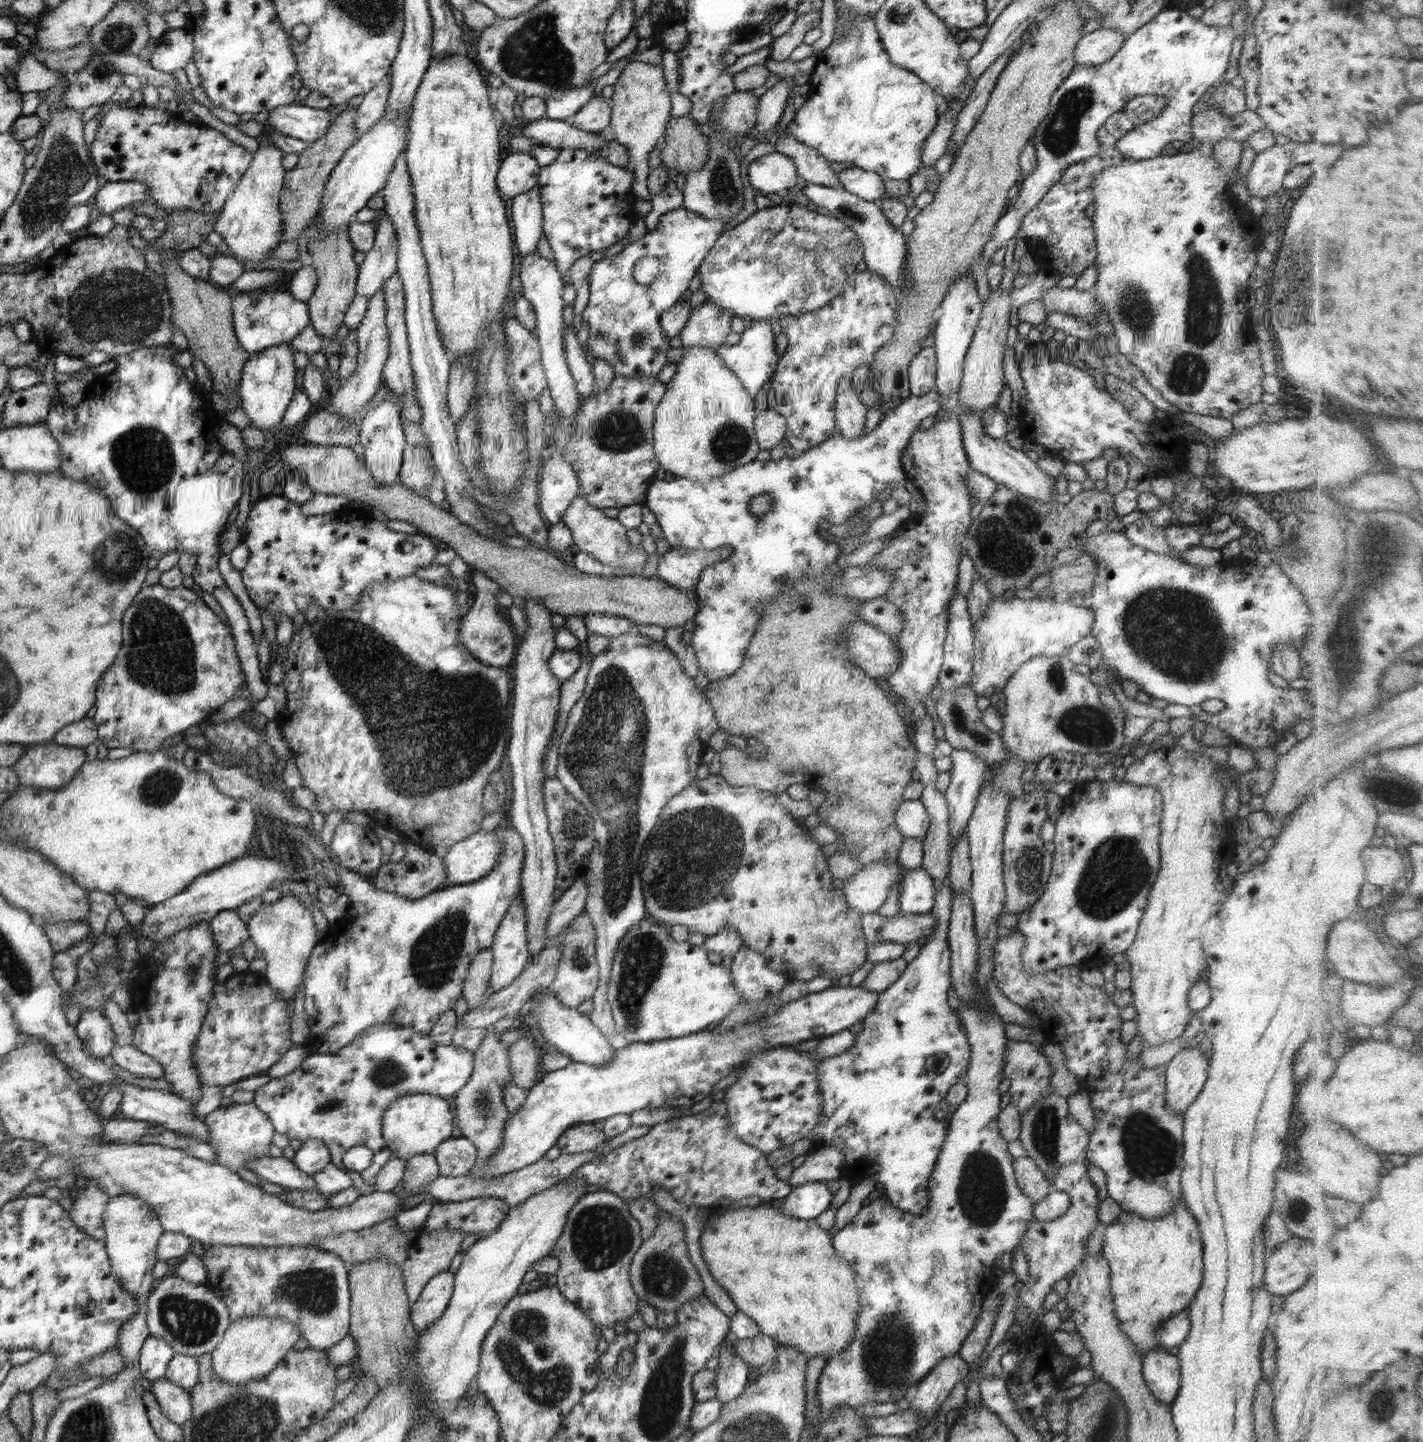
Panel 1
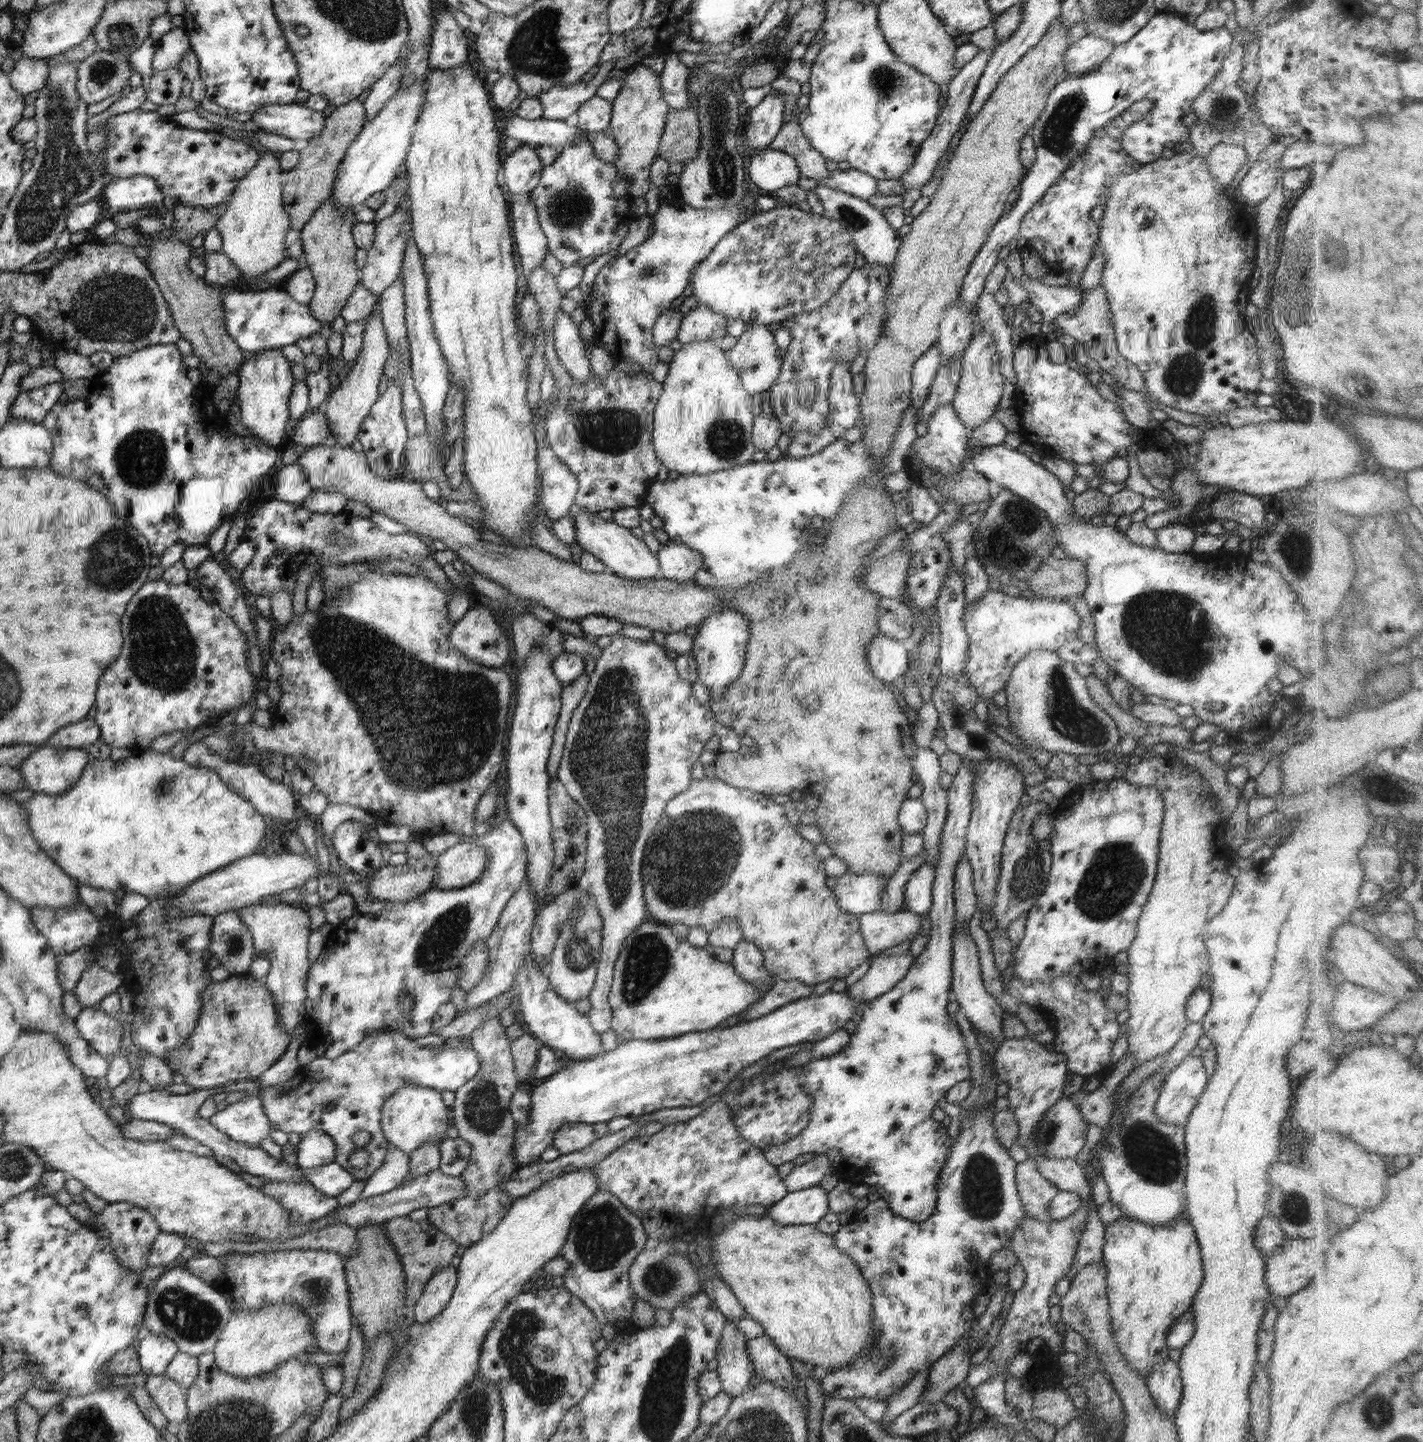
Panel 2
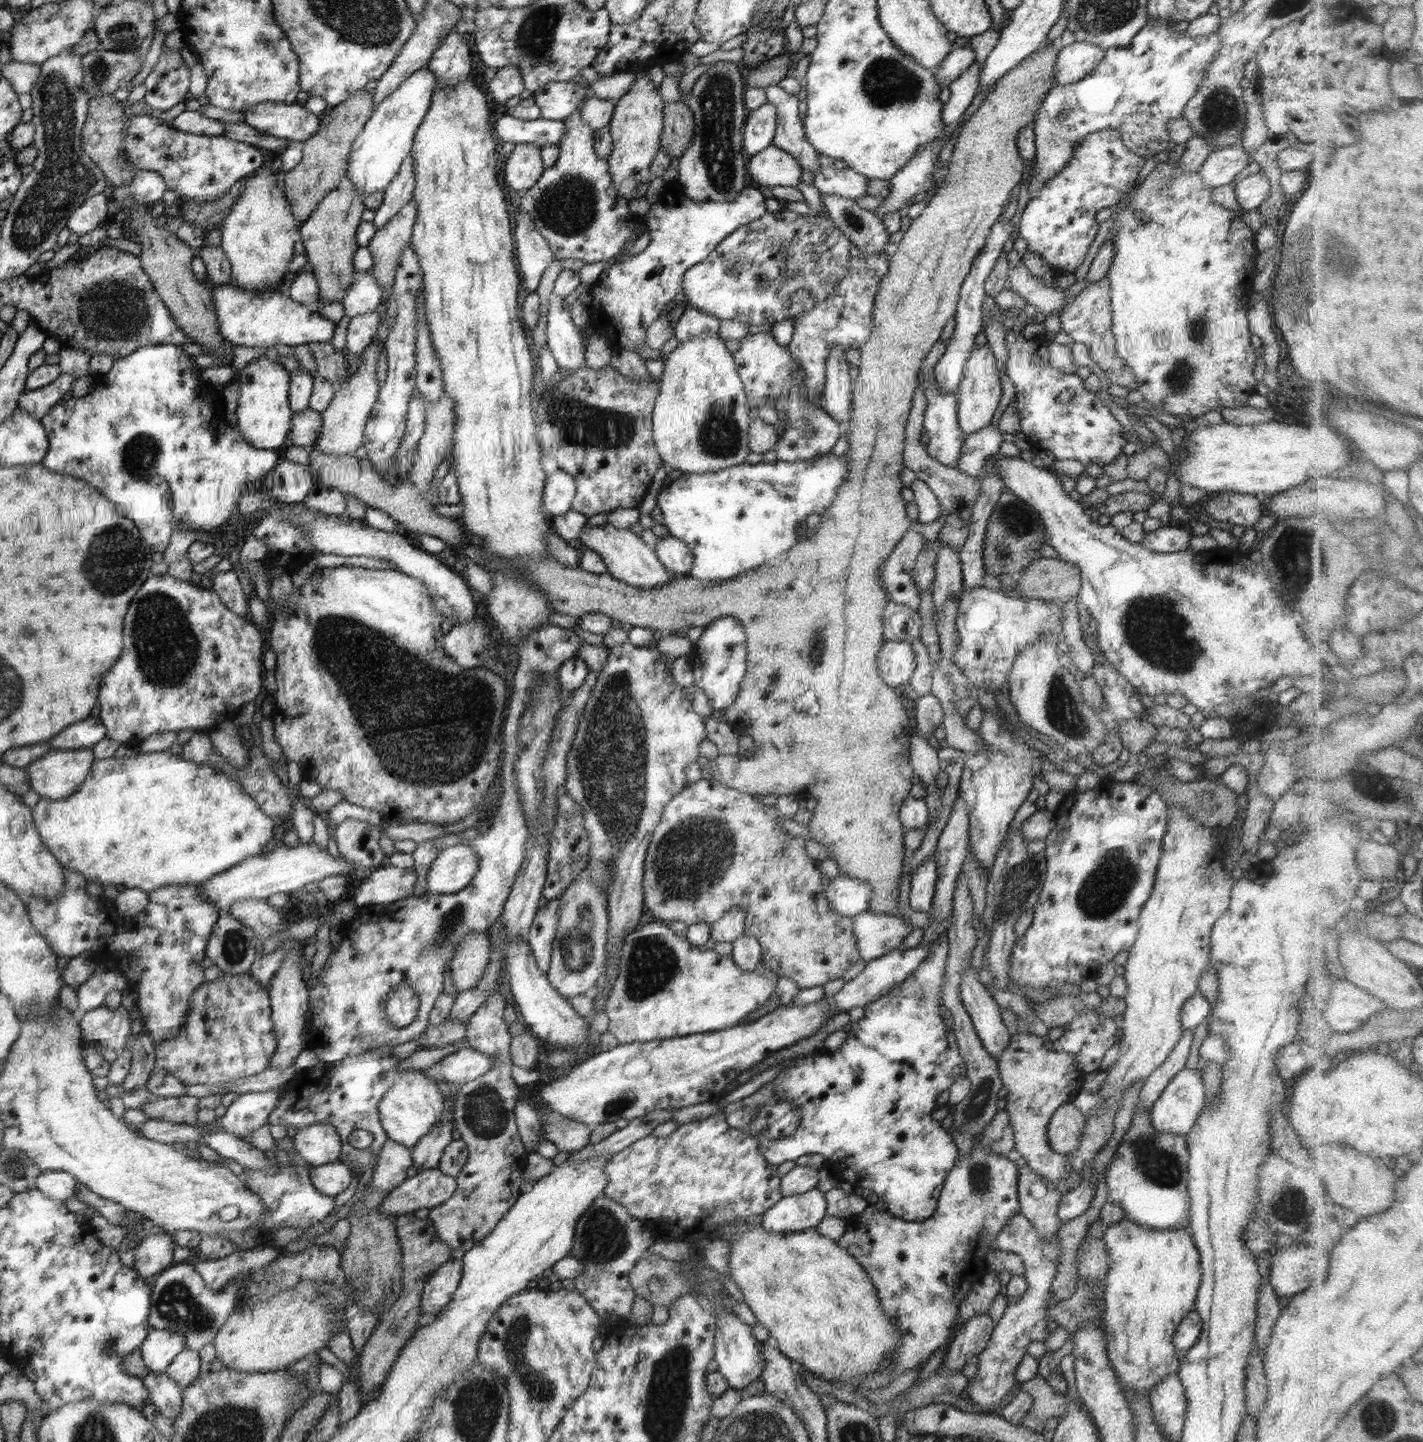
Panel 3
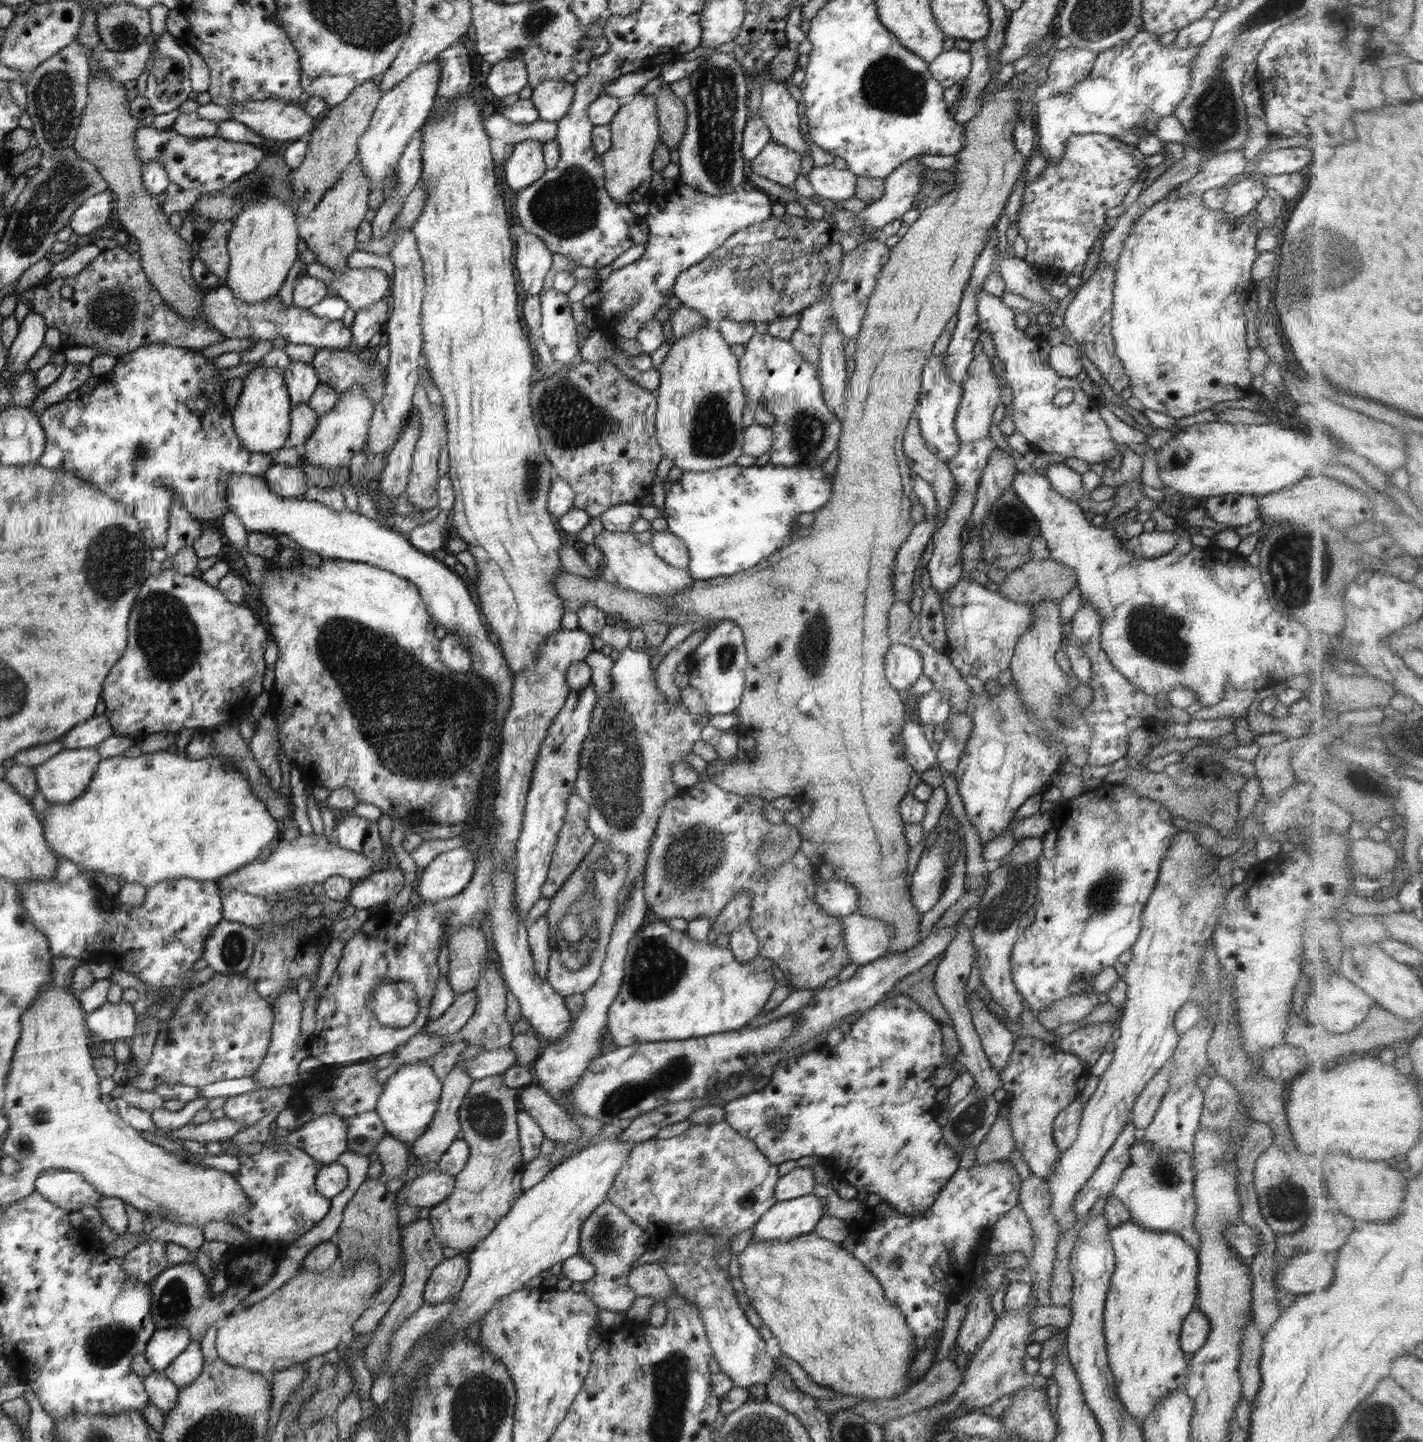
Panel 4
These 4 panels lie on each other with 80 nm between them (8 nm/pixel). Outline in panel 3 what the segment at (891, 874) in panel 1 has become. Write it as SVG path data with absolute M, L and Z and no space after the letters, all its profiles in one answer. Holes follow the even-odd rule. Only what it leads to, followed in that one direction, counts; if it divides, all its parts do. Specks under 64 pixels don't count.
M840 874L837 878L826 880L825 883L824 896L830 902L833 912L853 918L869 910L872 890L866 882Z

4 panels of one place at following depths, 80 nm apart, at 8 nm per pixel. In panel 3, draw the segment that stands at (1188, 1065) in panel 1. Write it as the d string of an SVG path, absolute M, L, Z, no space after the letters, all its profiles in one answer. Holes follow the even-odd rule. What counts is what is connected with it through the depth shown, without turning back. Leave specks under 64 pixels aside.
M1201 1066L1196 1069L1184 1067L1168 1083L1168 1086L1166 1086L1152 1106L1152 1122L1153 1127L1157 1131L1161 1133L1164 1131L1178 1133L1178 1136L1186 1138L1185 1134L1190 1132L1207 1102L1205 1084L1201 1075Z

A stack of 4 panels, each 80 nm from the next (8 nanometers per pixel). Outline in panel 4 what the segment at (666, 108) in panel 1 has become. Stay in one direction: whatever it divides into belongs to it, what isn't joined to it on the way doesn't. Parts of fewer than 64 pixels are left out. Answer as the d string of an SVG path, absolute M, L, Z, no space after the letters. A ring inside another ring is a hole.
M638 93L627 103L622 104L609 125L611 145L601 155L603 158L606 190L612 198L623 203L647 200L650 182L654 175L651 165L653 152L661 140L659 135L656 97L652 94Z

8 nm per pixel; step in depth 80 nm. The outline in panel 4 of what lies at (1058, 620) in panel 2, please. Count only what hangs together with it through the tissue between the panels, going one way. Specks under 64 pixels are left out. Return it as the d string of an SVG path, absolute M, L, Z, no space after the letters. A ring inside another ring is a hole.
M966 578L958 581L952 590L941 597L941 608L945 613L945 632L947 634L943 652L963 675L974 676L984 683L986 680L999 679L1000 674L1008 670L1018 639L1029 629L1033 623L1033 614L1035 614L1033 603L1014 602L1002 593L990 591L985 585Z

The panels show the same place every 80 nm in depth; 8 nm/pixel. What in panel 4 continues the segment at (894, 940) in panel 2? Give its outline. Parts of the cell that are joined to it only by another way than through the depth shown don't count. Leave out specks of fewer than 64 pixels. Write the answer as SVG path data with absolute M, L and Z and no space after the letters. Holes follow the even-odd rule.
M855 913L842 918L842 936L851 963L863 965L887 955L894 926Z

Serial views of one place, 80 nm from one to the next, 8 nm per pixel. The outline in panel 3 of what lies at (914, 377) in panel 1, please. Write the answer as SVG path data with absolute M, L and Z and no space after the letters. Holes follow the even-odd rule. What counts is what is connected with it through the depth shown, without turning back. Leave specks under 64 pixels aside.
M940 339L938 342L936 342L936 344L933 344L933 347L930 349L930 352L923 358L921 364L922 370L920 370L920 386L918 386L916 392L914 392L914 398L912 400L912 410L908 416L907 424L905 427L905 446L903 452L903 458L904 458L903 466L906 466L906 468L910 468L910 470L913 470L917 478L923 480L930 487L930 490L932 490L932 492L937 496L940 507L942 508L942 517L940 517L938 521L924 525L919 524L920 526L922 526L922 528L919 529L920 534L922 536L926 536L928 540L936 540L939 538L939 530L942 529L942 526L944 526L944 524L946 524L946 520L948 520L948 516L950 516L950 514L956 512L956 510L962 507L971 508L974 505L974 503L979 499L979 494L982 488L981 477L970 476L969 474L962 472L958 468L946 466L945 464L940 464L936 460L932 459L930 455L928 455L928 450L926 446L924 447L924 444L922 444L921 442L924 410L926 409L926 396L924 396L924 385L926 385L926 379L928 379L928 375L932 373L935 364L940 360L940 357L944 354L946 347L947 347L947 340Z

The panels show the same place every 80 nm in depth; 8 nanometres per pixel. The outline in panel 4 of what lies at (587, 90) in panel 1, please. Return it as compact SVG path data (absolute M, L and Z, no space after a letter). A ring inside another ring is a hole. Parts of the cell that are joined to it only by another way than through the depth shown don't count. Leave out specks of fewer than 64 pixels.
M545 80L533 87L529 98L538 109L539 119L548 122L557 122L570 110L575 86L560 80Z

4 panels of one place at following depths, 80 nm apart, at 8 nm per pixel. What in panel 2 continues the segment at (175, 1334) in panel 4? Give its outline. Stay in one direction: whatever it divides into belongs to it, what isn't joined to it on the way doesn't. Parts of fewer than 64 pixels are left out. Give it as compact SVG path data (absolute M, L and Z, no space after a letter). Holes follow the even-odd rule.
M148 1333L142 1339L138 1350L138 1363L146 1378L152 1375L165 1375L168 1364L179 1353L178 1346L168 1336Z

